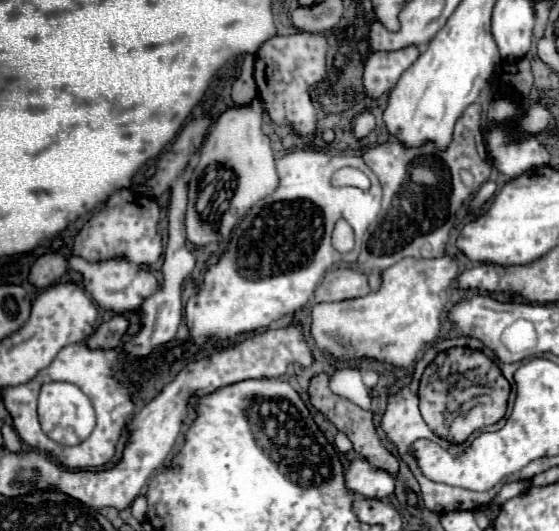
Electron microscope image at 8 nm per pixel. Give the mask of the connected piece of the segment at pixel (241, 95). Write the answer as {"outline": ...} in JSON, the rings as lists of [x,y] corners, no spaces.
{"outline":[[[248,55],[246,61],[244,61],[244,65],[242,65],[240,77],[232,83],[232,101],[236,105],[248,103],[256,95],[256,83],[254,83],[252,71],[254,71],[254,57]]]}

